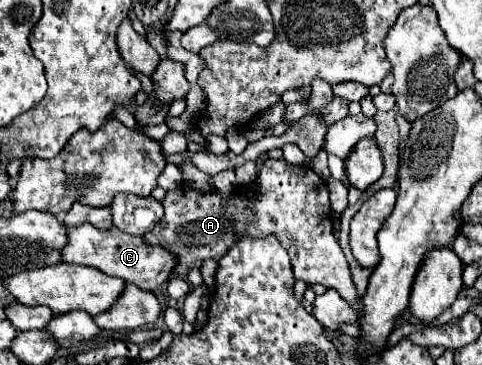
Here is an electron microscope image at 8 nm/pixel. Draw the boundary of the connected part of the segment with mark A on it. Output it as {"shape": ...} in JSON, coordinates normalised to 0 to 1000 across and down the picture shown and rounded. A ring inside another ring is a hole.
{"shape":[[[558,436],[541,458],[537,501],[541,512],[525,545],[517,545],[508,529],[483,529],[467,551],[450,523],[421,534],[392,501],[380,501],[376,512],[346,523],[346,540],[334,551],[342,589],[313,638],[297,644],[297,660],[342,677],[351,693],[359,693],[367,710],[359,748],[384,759],[400,732],[413,732],[421,710],[459,710],[459,699],[488,671],[483,638],[492,633],[533,649],[571,644],[600,693],[612,764],[629,764],[645,781],[666,775],[678,792],[695,792],[732,847],[745,841],[749,814],[741,814],[716,699],[691,649],[683,523],[670,490],[645,458]]]}

